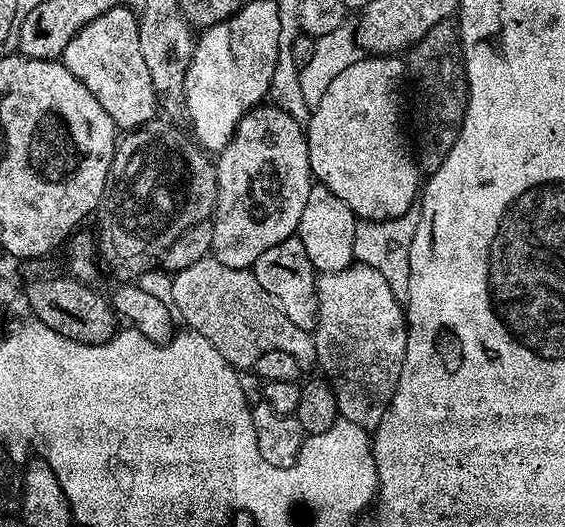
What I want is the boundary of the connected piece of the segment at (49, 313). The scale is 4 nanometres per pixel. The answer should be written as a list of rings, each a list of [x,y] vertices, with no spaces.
[[[68,274],[40,276],[28,284],[28,308],[32,311],[29,313],[46,326],[50,326],[50,330],[69,336],[71,340],[77,340],[83,344],[102,344],[108,337],[116,335],[118,315],[109,297],[95,292],[94,288],[73,279]]]

